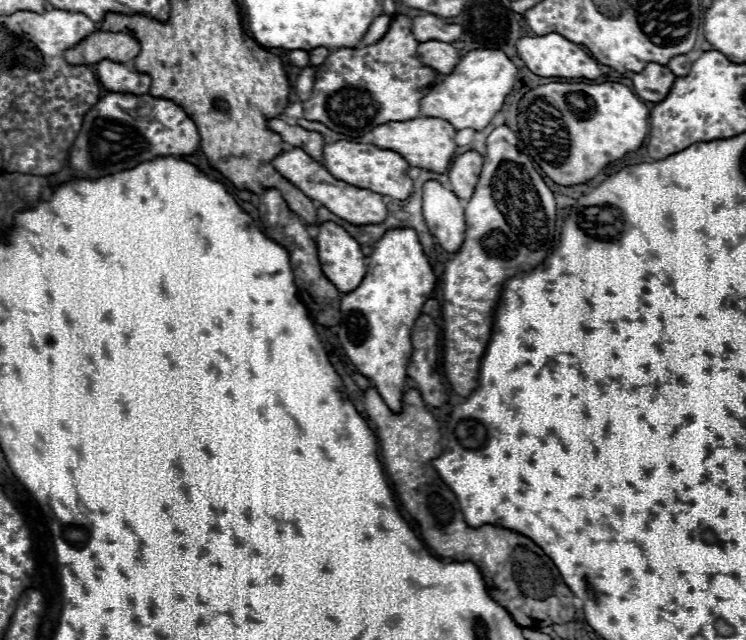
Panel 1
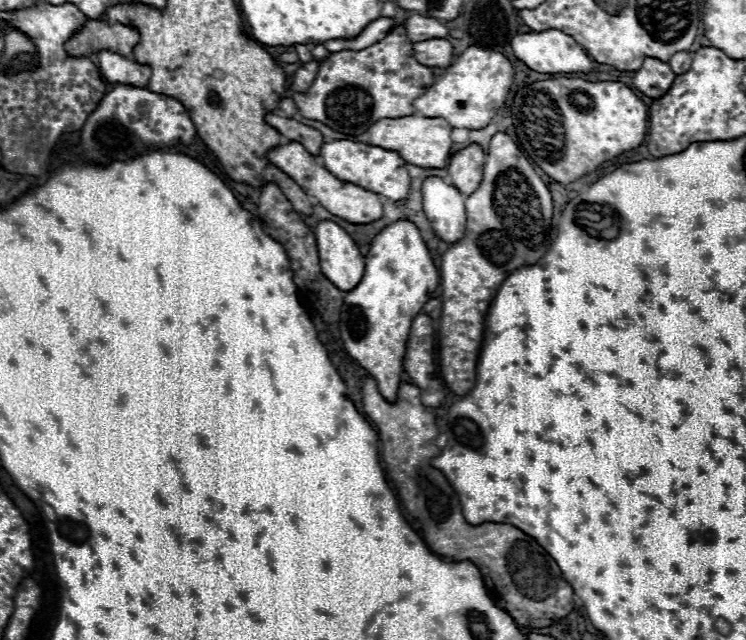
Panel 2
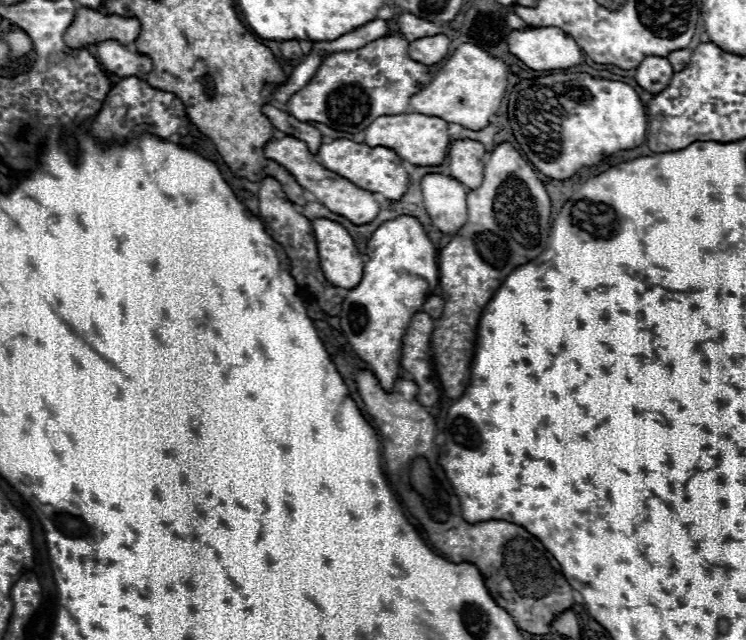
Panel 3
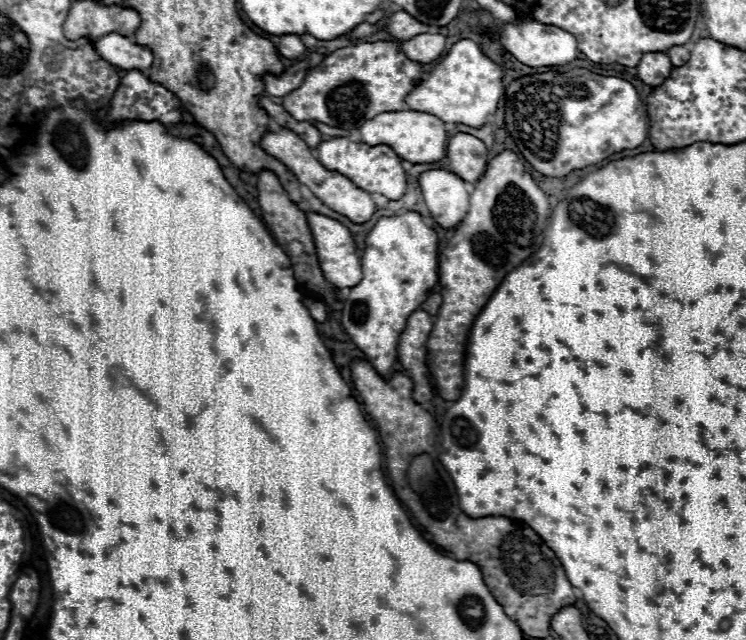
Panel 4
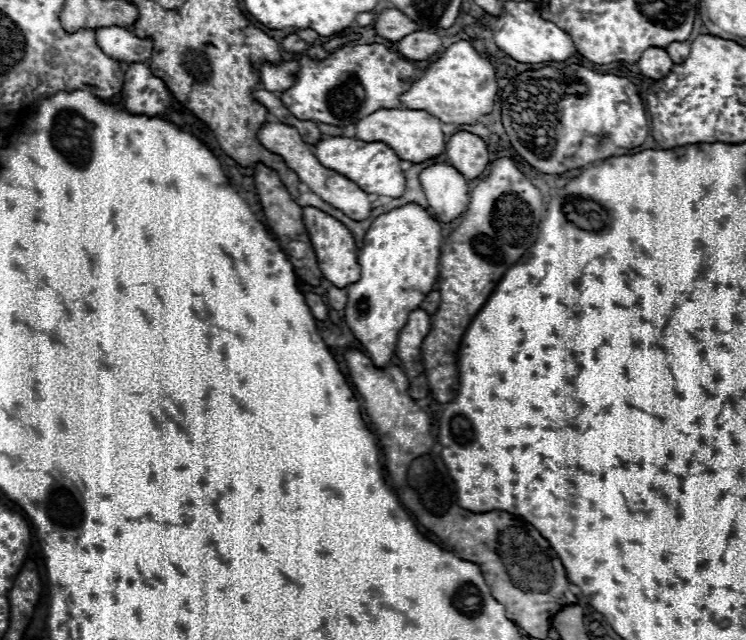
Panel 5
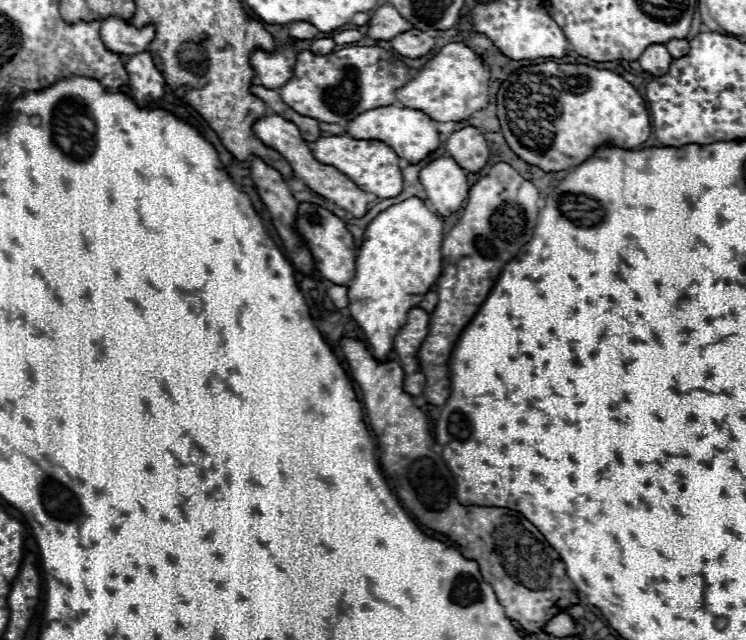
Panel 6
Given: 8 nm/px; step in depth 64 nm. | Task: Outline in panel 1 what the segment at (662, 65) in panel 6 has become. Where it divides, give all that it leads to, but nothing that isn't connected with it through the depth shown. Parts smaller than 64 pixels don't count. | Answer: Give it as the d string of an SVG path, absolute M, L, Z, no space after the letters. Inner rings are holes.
M648 62L642 72L632 76L634 92L648 102L662 102L666 94L670 92L674 84L674 74L668 66L662 66L658 62Z

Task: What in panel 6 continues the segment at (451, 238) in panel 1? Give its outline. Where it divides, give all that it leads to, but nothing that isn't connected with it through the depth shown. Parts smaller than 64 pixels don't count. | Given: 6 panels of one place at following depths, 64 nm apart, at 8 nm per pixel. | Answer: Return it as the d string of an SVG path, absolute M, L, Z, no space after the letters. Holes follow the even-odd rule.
M440 156L420 170L420 182L434 210L442 216L456 212L468 198L466 170L452 156Z

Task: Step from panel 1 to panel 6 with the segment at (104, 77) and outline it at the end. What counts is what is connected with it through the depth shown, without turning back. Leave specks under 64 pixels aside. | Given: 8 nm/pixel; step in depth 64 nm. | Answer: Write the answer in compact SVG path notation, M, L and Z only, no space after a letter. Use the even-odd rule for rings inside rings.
M112 16L102 22L102 42L108 46L108 50L118 52L118 54L136 54L142 50L148 50L148 44L154 40L156 26L146 24L142 28L132 26L128 20Z

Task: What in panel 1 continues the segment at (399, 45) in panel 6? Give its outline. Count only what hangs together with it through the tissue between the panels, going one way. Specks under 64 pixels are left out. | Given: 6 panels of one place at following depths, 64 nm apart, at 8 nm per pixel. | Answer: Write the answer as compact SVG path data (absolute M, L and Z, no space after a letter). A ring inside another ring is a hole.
M428 40L418 44L418 58L422 64L442 72L450 74L454 66L458 64L458 52L452 44L448 42L438 42L438 40Z

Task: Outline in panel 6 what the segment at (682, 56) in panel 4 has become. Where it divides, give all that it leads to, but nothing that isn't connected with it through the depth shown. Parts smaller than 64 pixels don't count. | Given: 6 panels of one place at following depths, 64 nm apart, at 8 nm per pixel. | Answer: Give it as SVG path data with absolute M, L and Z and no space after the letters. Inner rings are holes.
M672 38L670 42L666 42L666 48L670 50L670 56L672 56L672 58L682 58L682 56L686 56L688 50L690 50L686 38L682 38L682 40Z

